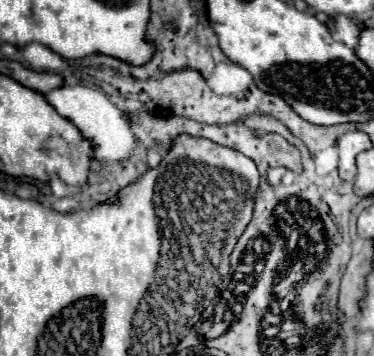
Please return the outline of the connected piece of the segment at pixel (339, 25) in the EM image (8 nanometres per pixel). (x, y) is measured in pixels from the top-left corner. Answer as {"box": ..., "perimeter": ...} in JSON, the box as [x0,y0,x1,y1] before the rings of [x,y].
{"box":[330,16,358,48],"perimeter":[[[330,16],[330,22],[334,24],[332,36],[340,42],[344,42],[348,48],[356,48],[358,42],[358,22],[348,16]]]}

